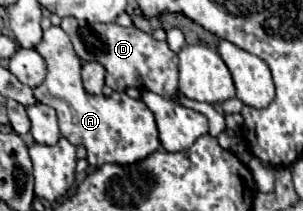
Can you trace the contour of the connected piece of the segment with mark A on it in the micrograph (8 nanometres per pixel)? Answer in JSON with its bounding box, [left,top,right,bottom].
[34,27,160,167]

